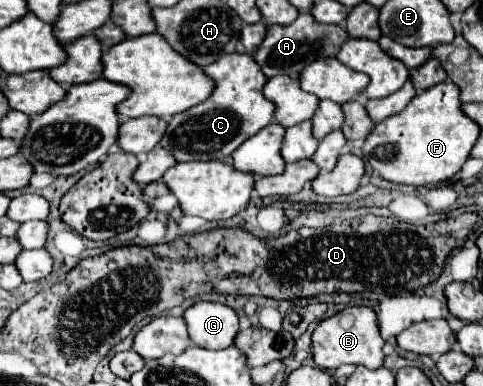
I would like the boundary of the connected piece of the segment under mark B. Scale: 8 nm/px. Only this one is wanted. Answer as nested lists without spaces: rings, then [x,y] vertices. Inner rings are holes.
[[[347,306],[335,316],[323,320],[313,332],[313,358],[323,370],[335,370],[343,364],[361,364],[365,368],[377,370],[383,366],[383,346],[385,340],[379,334],[377,314],[367,306]]]

